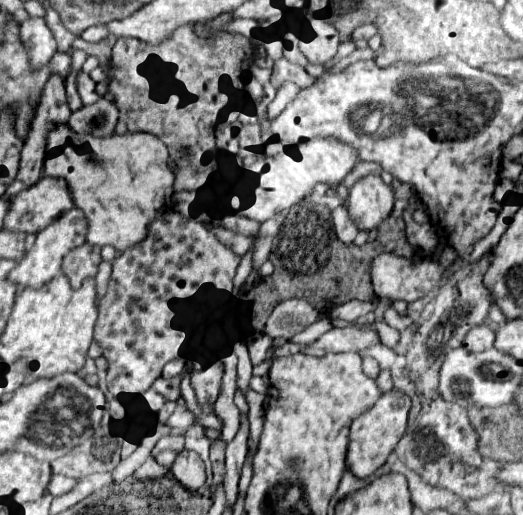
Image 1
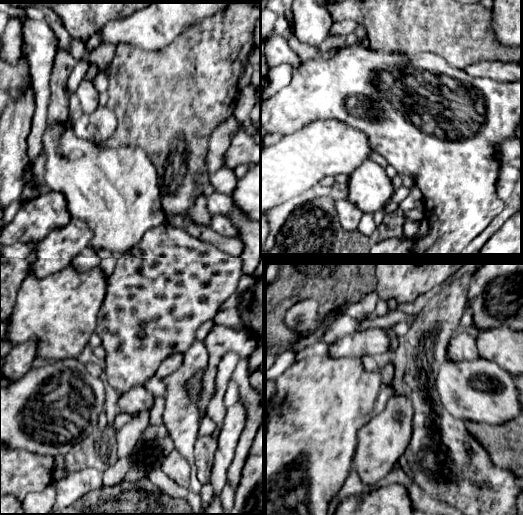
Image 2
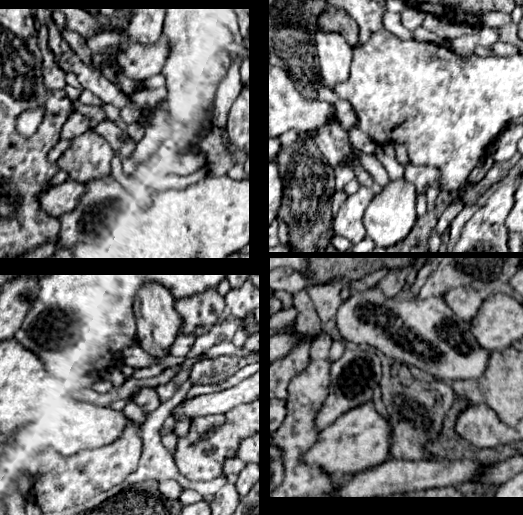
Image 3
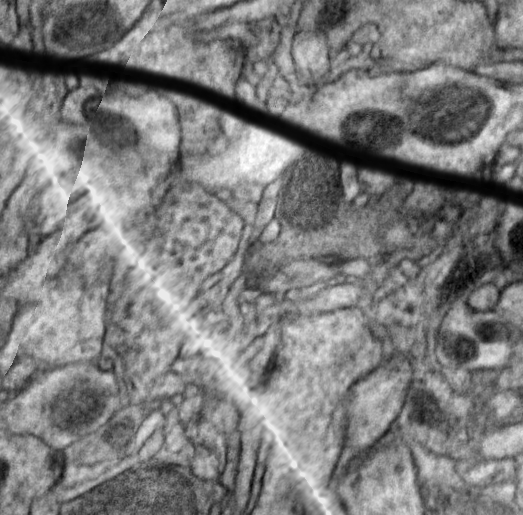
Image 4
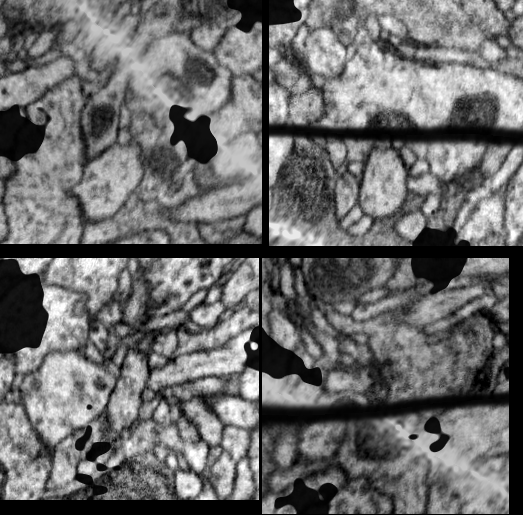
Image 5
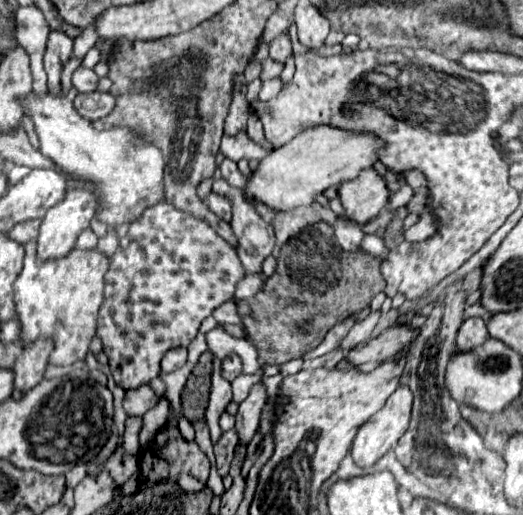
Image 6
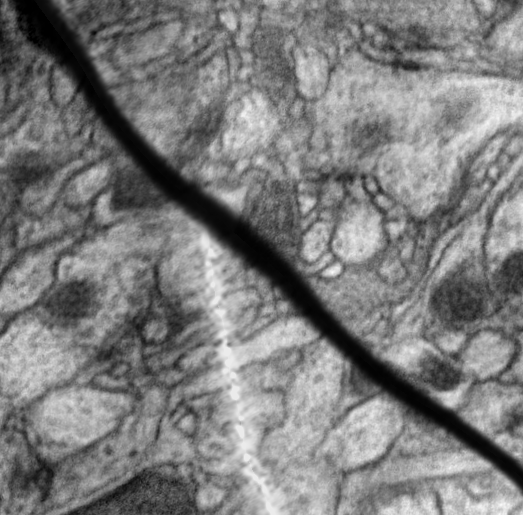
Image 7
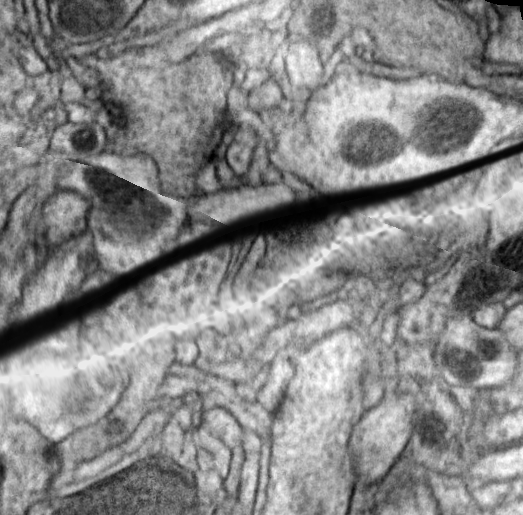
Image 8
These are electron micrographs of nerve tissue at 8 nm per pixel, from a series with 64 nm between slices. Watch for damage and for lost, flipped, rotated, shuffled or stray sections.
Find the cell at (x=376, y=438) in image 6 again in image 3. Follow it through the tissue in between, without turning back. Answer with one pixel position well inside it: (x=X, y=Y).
(x=362, y=438)

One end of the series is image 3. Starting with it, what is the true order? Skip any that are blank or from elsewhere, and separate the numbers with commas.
3, 7, 5, 8, 4, 1, 2, 6

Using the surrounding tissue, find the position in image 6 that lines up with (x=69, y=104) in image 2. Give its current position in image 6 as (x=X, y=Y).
(x=67, y=88)

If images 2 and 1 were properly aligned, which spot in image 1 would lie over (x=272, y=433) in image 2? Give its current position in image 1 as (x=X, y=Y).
(x=274, y=424)

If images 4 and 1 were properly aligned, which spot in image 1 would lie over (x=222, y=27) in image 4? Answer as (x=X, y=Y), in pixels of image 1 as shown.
(x=228, y=27)

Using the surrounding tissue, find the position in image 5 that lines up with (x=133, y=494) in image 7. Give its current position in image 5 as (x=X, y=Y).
(x=123, y=481)

